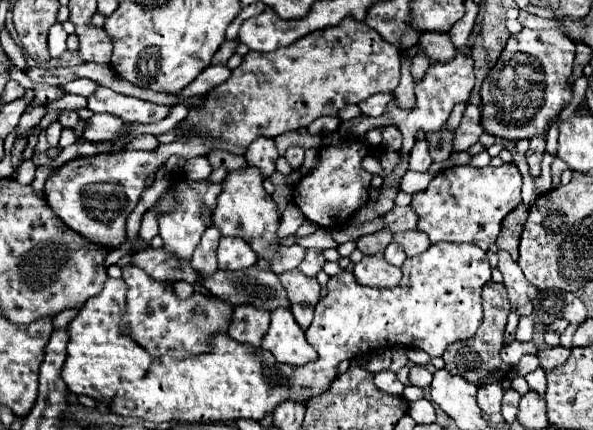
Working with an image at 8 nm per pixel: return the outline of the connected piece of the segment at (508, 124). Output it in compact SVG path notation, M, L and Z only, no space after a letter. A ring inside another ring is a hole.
M523 27L507 39L499 63L495 63L481 85L481 127L485 133L505 141L531 139L545 135L547 125L571 103L573 99L573 73L575 43L561 31L533 31Z

